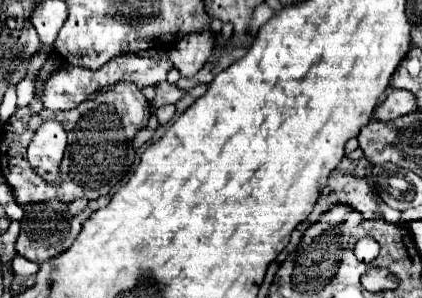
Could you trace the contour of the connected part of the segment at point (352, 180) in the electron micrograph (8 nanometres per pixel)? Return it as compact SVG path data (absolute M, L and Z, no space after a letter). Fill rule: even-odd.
M333 171L329 177L329 185L323 189L319 201L315 203L313 213L309 215L309 219L299 224L296 228L305 232L313 223L319 221L319 215L329 211L329 207L333 205L349 205L355 211L359 211L365 219L373 219L379 217L381 211L377 207L375 201L375 185L365 179L365 177L355 177L353 173L341 173L341 171Z

